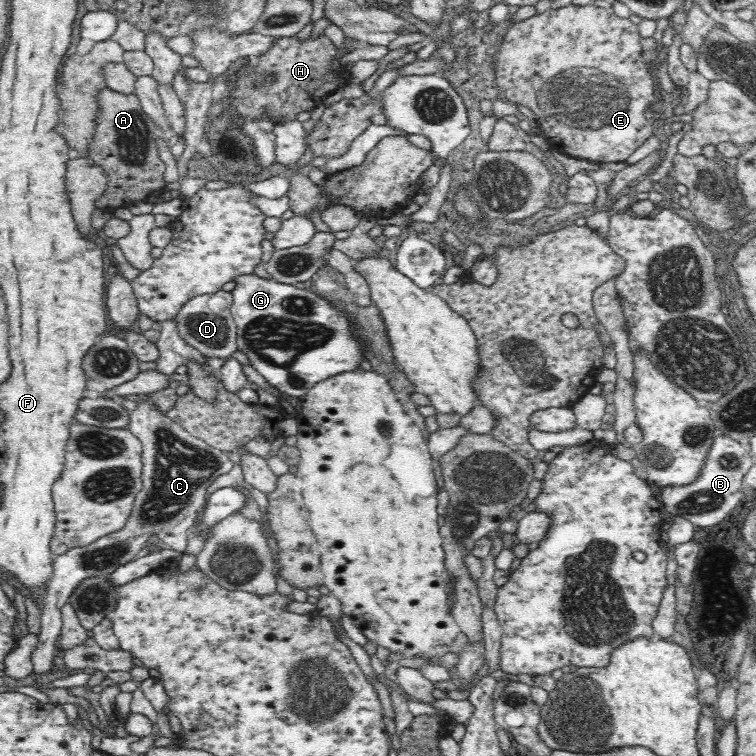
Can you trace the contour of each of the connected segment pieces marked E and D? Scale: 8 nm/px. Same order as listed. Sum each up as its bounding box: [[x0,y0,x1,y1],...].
[[495,2,660,163],[175,290,238,358]]

